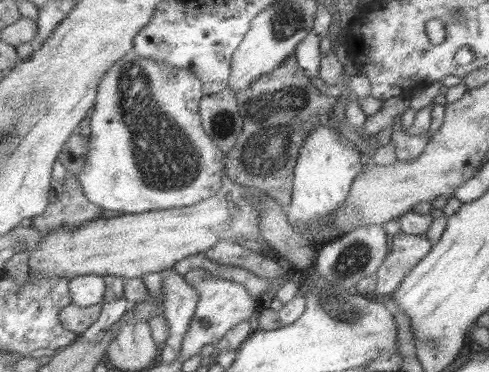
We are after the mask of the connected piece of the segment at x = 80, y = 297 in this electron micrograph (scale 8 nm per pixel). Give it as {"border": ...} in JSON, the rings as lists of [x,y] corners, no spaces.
{"border":[[[87,274],[70,280],[72,302],[82,307],[103,304],[107,283],[103,275]]]}

